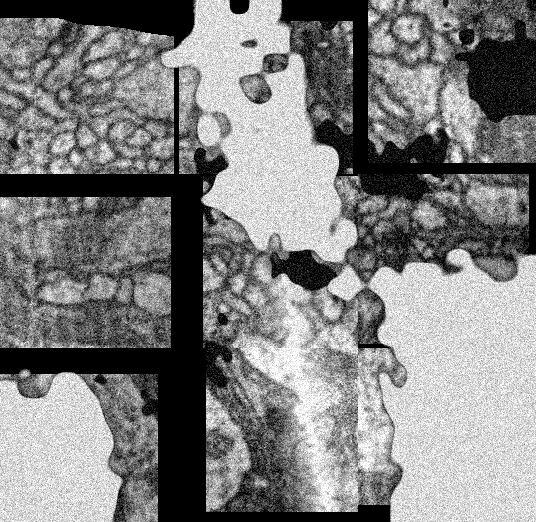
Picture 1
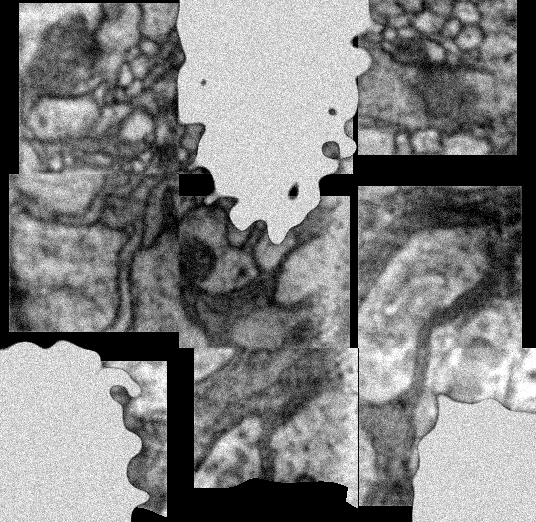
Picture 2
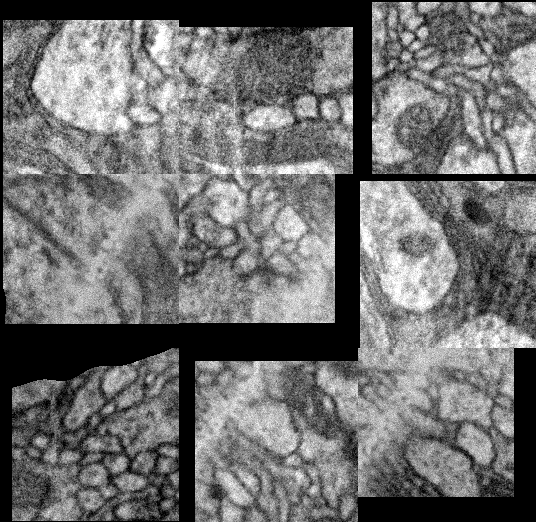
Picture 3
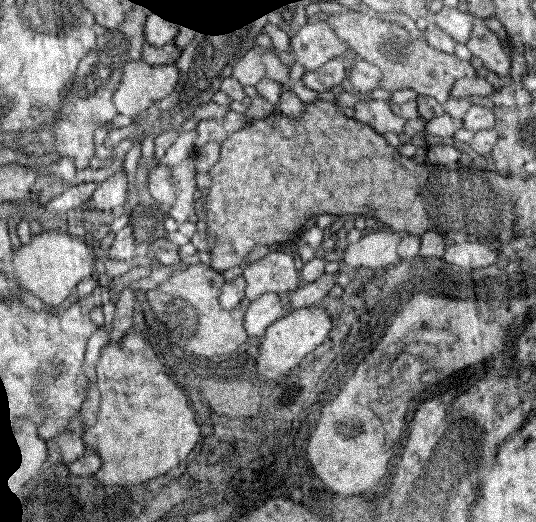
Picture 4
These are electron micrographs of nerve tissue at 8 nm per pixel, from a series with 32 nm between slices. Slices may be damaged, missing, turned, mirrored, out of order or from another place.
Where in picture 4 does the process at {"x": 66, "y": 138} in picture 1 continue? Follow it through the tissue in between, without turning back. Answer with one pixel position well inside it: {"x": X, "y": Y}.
{"x": 476, "y": 118}

